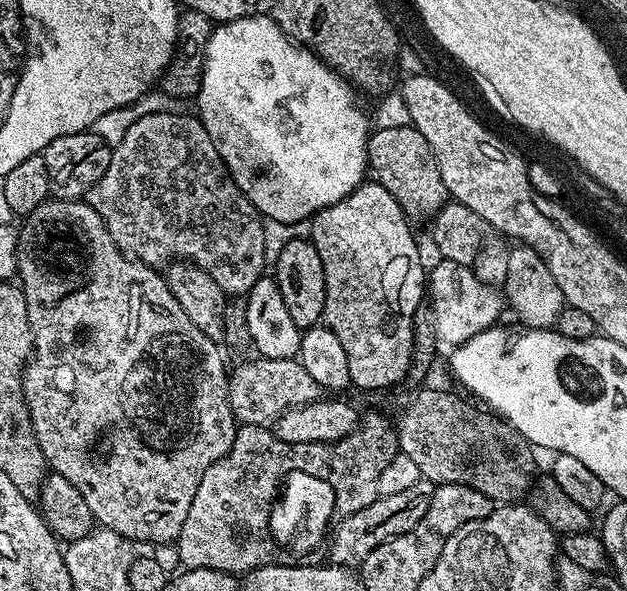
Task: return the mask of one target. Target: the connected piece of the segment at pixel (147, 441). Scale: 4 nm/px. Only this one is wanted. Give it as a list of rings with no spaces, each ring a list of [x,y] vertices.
[[[64,198],[47,200],[25,215],[23,222],[26,223],[18,230],[16,278],[28,304],[28,324],[34,337],[34,352],[22,372],[22,395],[26,398],[30,423],[40,444],[40,452],[44,452],[46,457],[47,467],[53,473],[64,476],[68,484],[79,490],[80,496],[84,496],[88,503],[88,508],[92,508],[92,516],[99,527],[129,538],[135,544],[173,543],[180,528],[184,528],[188,508],[192,508],[192,496],[196,496],[196,488],[200,488],[204,472],[208,472],[208,468],[212,468],[212,464],[216,464],[216,460],[220,460],[228,452],[228,448],[232,448],[232,440],[239,428],[239,423],[234,421],[230,403],[228,366],[226,370],[226,362],[218,351],[219,343],[200,328],[196,328],[192,320],[188,320],[184,308],[176,304],[176,296],[172,296],[165,277],[155,267],[145,266],[143,262],[129,258],[118,247],[104,220],[100,220],[100,214],[89,202]]]

